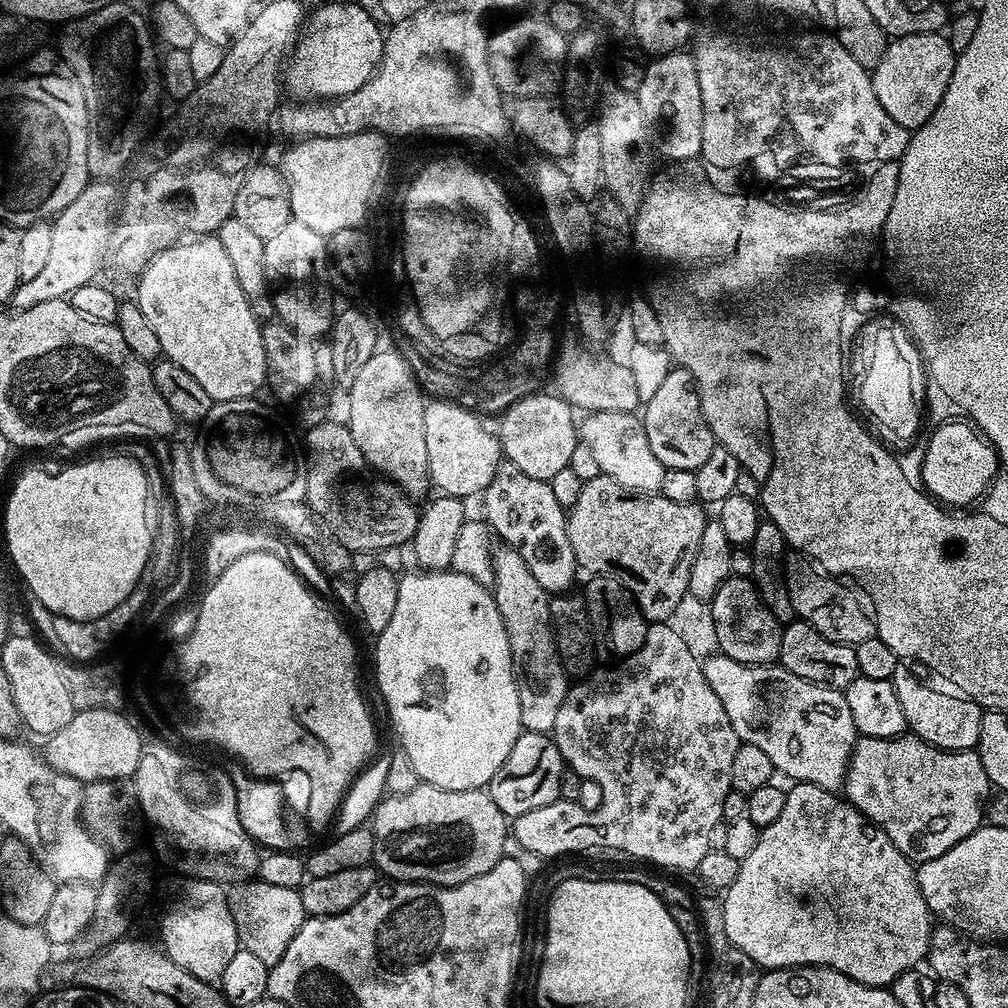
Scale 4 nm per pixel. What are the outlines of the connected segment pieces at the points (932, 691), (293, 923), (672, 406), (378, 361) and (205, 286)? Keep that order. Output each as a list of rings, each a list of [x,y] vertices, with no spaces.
[[[898,666],[894,670],[891,681],[898,694],[898,702],[902,702],[902,714],[906,714],[907,731],[944,752],[966,752],[975,749],[984,717],[980,703],[947,682],[927,684],[904,667],[908,666]]]
[[[261,878],[231,889],[227,898],[230,922],[234,922],[234,934],[238,934],[241,949],[262,958],[266,965],[280,964],[286,958],[286,950],[294,946],[294,938],[306,919],[299,892],[270,886],[270,882]]]
[[[674,366],[670,374],[666,374],[662,386],[654,393],[654,398],[643,405],[642,419],[646,439],[650,441],[650,450],[654,450],[658,462],[662,462],[665,469],[695,472],[718,446],[716,436],[702,414],[700,393],[696,390],[694,378],[682,367]]]
[[[378,350],[362,366],[354,386],[347,389],[346,425],[365,458],[367,467],[390,480],[411,498],[430,492],[426,462],[426,430],[422,430],[425,393],[418,386],[410,366],[397,352]]]
[[[200,242],[194,246],[185,247],[183,250],[177,250],[172,256],[165,257],[164,260],[158,261],[147,273],[144,279],[138,285],[138,293],[140,292],[140,305],[138,311],[142,318],[146,318],[146,323],[150,325],[150,330],[154,330],[154,334],[158,337],[158,342],[164,351],[164,359],[167,363],[178,366],[178,370],[190,374],[190,378],[194,378],[194,382],[198,382],[198,386],[202,386],[202,390],[206,390],[206,394],[212,396],[213,401],[222,400],[238,400],[249,395],[248,392],[255,384],[261,383],[260,378],[260,337],[258,329],[250,322],[250,314],[246,310],[246,302],[242,302],[242,294],[238,291],[238,285],[235,284],[234,278],[230,275],[230,266],[226,264],[226,258],[222,256],[215,243]]]

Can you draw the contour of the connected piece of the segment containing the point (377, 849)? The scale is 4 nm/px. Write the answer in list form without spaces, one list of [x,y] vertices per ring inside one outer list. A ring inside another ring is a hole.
[[[421,782],[406,794],[388,794],[377,805],[370,819],[374,838],[375,867],[392,880],[407,880],[413,884],[461,884],[478,874],[486,874],[504,856],[503,844],[510,839],[510,824],[494,806],[484,790],[442,790]]]

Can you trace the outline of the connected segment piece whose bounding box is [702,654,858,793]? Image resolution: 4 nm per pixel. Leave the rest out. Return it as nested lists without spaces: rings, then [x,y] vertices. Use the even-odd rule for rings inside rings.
[[[709,654],[702,663],[706,682],[710,682],[710,690],[718,694],[718,702],[722,702],[722,710],[726,710],[726,718],[730,718],[730,726],[734,726],[734,734],[738,734],[741,742],[758,746],[770,757],[773,769],[779,775],[781,772],[789,776],[789,781],[817,784],[819,788],[834,793],[843,789],[844,775],[848,772],[858,733],[841,689],[806,682],[798,678],[798,674],[790,674],[790,670],[779,666],[734,662],[734,658],[723,654]]]

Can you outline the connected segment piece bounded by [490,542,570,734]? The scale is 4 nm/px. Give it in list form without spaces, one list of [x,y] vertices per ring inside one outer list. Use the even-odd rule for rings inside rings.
[[[503,542],[497,543],[492,550],[494,562],[494,582],[490,589],[492,597],[496,600],[498,614],[502,614],[502,626],[506,626],[506,638],[510,642],[510,654],[512,655],[512,671],[516,674],[516,689],[518,690],[518,702],[520,703],[520,726],[526,732],[551,733],[555,720],[558,718],[558,710],[566,698],[570,687],[570,677],[565,672],[558,646],[552,629],[550,618],[550,606],[548,605],[550,593],[538,586],[534,574],[526,567],[526,562],[518,550]]]

